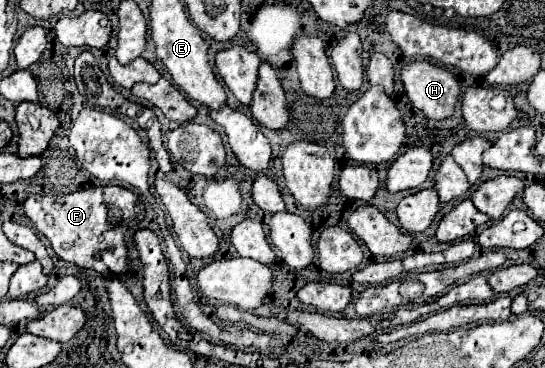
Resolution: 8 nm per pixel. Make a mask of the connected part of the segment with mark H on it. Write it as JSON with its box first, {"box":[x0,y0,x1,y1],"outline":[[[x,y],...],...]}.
{"box":[400,61,462,121],"outline":[[[412,61],[402,67],[400,79],[404,83],[404,89],[412,107],[422,111],[428,119],[444,121],[454,115],[454,107],[462,95],[462,87],[460,87],[460,79],[452,71],[438,67],[434,63],[428,63],[428,61]]]}

